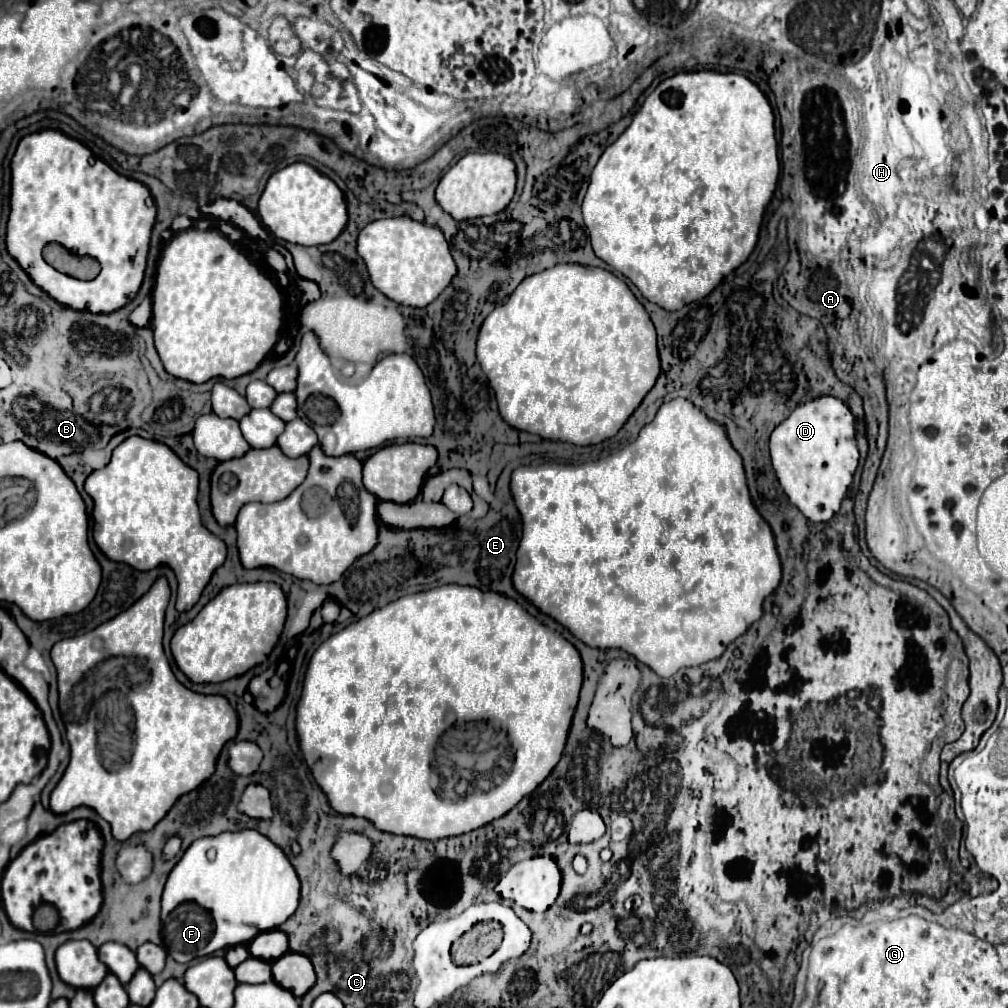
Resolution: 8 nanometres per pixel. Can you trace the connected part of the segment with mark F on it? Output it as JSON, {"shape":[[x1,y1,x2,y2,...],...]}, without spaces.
{"shape":[[256,829,202,837,184,851,168,875,162,893,164,945,180,961,206,957,218,949,248,943,258,933,280,927,296,911,298,903,300,879,284,851,268,837]]}

